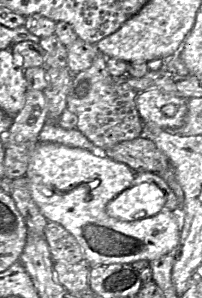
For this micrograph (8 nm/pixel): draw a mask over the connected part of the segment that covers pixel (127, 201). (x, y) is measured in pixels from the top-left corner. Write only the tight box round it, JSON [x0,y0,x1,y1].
[106,182,165,221]

